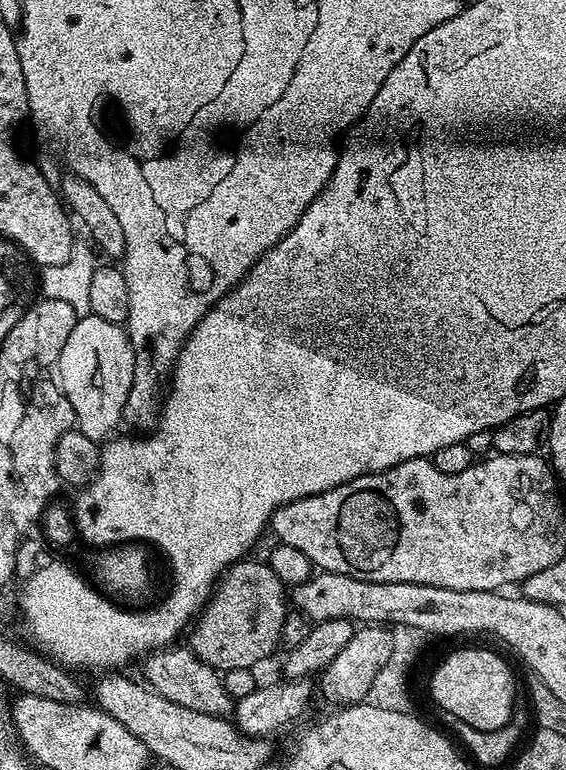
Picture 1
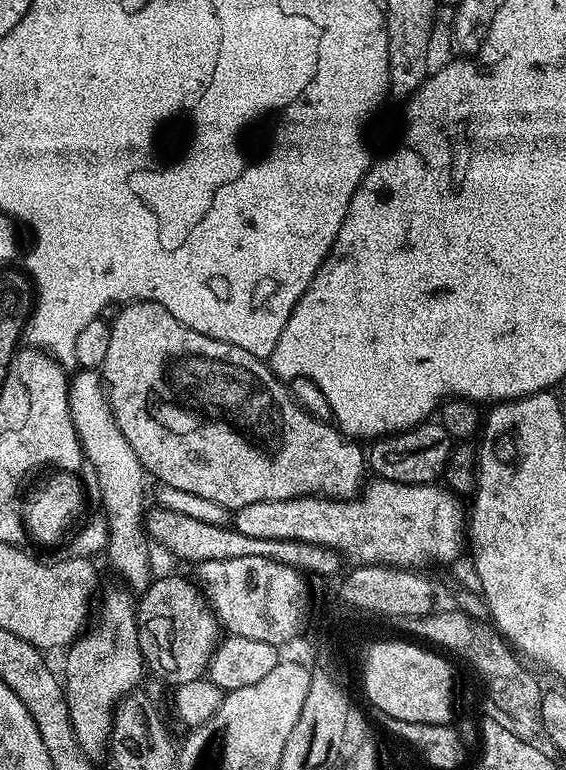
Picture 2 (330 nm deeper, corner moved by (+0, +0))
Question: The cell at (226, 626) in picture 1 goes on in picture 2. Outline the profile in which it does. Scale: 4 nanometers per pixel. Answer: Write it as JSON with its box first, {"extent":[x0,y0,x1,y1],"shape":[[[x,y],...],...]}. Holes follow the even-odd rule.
{"extent":[136,576,218,686],"shape":[[[164,576],[153,579],[138,600],[136,610],[136,625],[138,626],[138,646],[142,650],[145,669],[152,672],[160,680],[165,680],[169,686],[185,684],[201,679],[208,668],[212,651],[218,643],[218,621],[208,603],[202,597],[201,591],[193,584],[178,576]]]}

